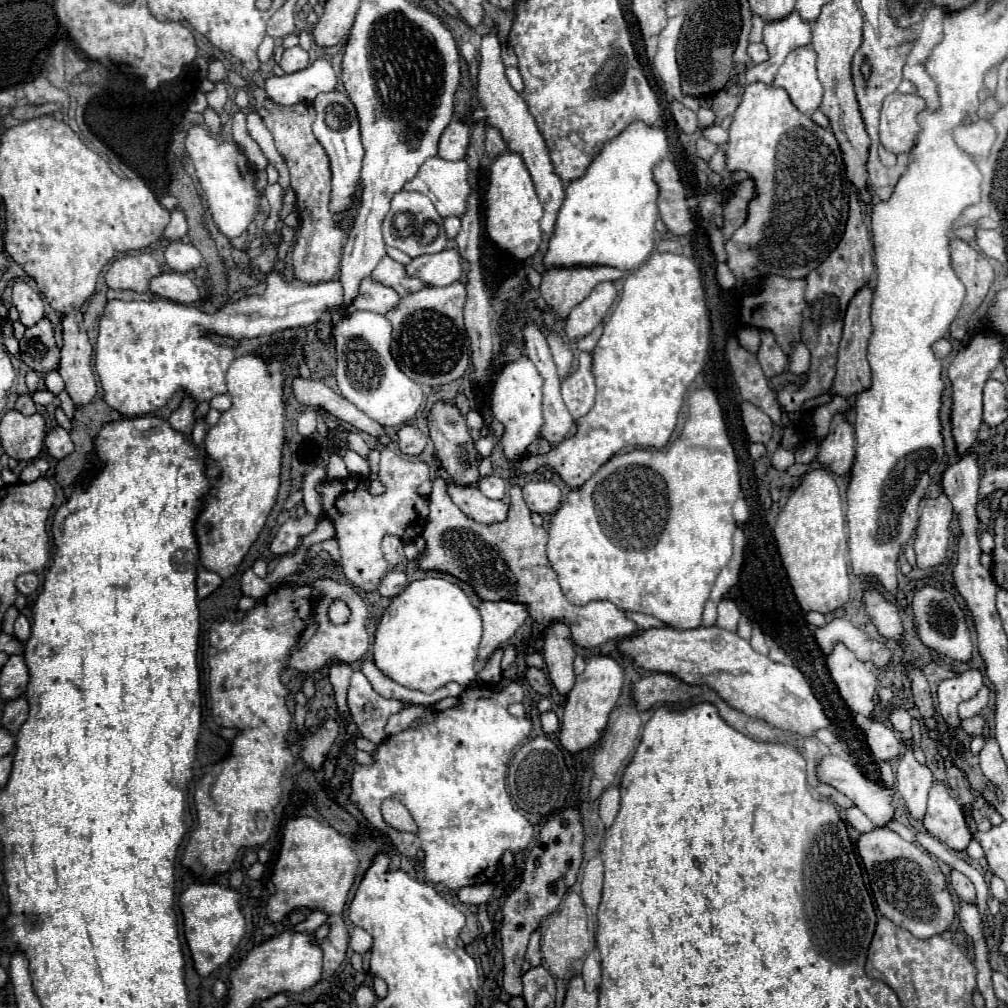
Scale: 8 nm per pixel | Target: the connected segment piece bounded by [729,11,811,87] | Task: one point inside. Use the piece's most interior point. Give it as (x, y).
(781, 37)

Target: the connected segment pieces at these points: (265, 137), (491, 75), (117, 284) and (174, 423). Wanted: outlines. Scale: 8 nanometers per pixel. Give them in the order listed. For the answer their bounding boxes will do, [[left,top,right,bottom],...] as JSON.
[[247,111,289,193],[473,33,565,235],[105,253,161,293],[169,397,197,433]]

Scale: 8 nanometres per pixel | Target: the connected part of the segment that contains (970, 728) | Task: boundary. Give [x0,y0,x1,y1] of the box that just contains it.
[961,715,989,737]

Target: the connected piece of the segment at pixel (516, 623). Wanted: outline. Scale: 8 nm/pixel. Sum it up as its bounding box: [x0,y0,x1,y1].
[477,601,527,661]

